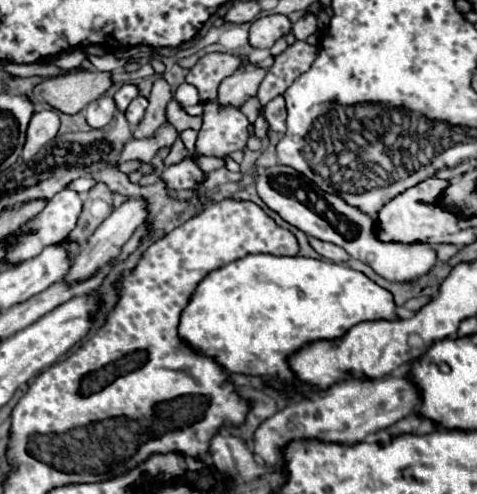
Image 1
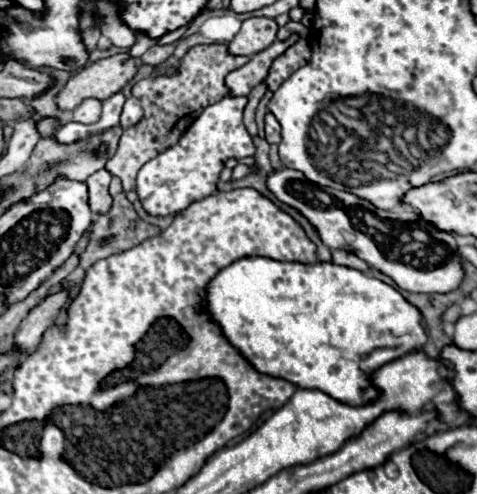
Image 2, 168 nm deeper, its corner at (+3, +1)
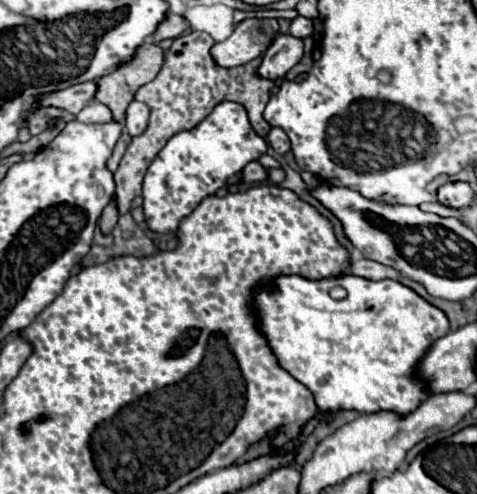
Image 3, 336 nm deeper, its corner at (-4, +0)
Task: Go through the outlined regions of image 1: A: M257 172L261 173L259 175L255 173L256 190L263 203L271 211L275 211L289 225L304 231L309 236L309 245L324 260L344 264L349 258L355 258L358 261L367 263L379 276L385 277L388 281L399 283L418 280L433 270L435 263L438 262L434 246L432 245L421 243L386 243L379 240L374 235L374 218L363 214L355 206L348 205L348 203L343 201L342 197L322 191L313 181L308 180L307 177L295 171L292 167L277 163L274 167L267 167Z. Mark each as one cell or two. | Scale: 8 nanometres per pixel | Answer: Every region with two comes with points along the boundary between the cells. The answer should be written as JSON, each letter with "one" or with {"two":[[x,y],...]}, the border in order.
{"A":{"two":[[309,236],[337,244],[350,257]]}}

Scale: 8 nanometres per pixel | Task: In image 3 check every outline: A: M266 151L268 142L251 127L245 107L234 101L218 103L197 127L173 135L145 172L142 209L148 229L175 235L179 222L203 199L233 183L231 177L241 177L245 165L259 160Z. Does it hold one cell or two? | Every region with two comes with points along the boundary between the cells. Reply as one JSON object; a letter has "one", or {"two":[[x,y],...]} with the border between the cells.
{"A":"one"}

